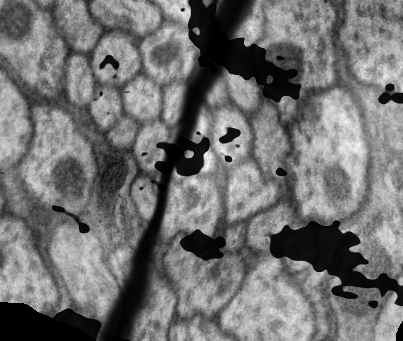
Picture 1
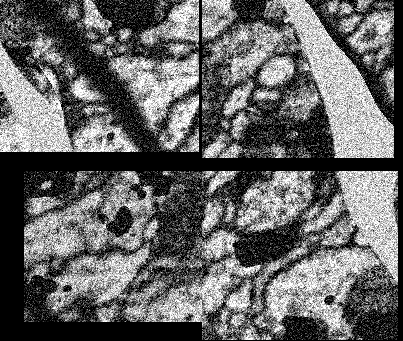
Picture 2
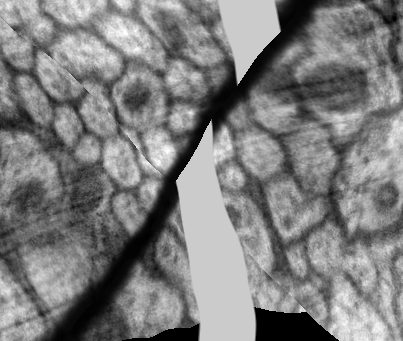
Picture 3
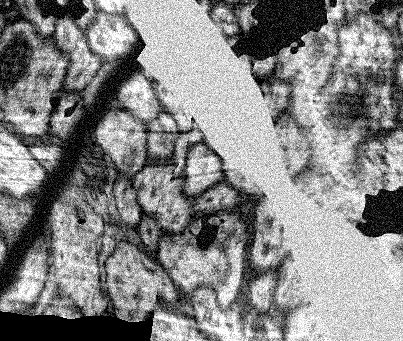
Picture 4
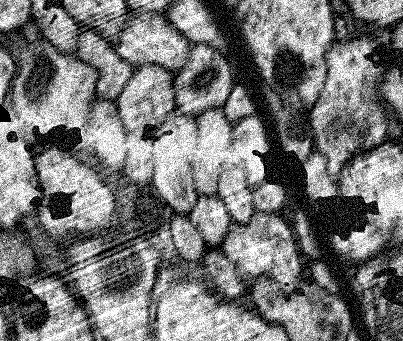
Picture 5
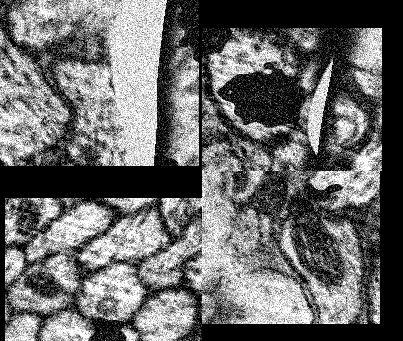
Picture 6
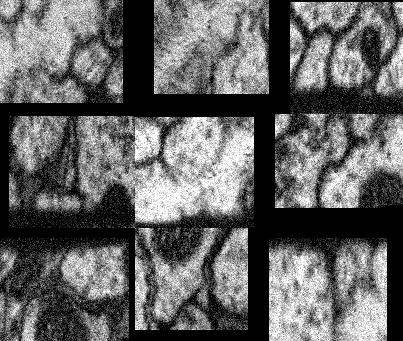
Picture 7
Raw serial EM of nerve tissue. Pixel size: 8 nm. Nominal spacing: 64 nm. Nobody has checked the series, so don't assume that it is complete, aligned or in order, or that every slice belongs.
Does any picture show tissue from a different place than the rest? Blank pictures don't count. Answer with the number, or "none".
2

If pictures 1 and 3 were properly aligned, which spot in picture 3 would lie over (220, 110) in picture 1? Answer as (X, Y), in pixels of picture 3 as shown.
(246, 134)

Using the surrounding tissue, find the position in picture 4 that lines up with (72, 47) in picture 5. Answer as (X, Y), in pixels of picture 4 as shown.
(47, 27)

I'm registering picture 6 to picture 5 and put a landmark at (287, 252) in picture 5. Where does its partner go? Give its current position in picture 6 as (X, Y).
(374, 145)

